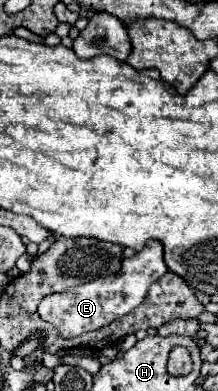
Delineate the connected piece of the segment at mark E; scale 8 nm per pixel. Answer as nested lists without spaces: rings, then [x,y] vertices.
[[[150,241],[144,247],[144,251],[138,251],[134,257],[122,261],[120,273],[94,279],[66,293],[52,293],[40,301],[38,313],[44,321],[52,323],[64,339],[72,339],[82,333],[96,331],[104,325],[110,325],[112,321],[130,313],[146,299],[150,285],[158,281],[166,271],[168,267],[164,263],[164,247],[160,245],[160,241]]]

